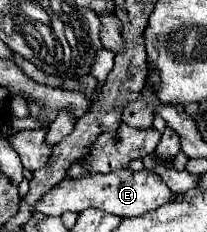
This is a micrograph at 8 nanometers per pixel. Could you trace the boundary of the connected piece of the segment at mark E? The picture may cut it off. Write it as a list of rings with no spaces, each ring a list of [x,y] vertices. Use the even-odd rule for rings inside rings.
[[[129,168],[123,170],[115,170],[109,174],[93,174],[93,176],[83,176],[83,178],[63,178],[57,186],[53,186],[45,198],[41,198],[35,206],[33,212],[41,212],[45,216],[61,216],[63,212],[83,212],[87,208],[97,208],[115,216],[141,216],[147,214],[159,206],[163,206],[163,202],[169,202],[173,198],[173,192],[167,188],[167,184],[161,180],[161,176],[157,176],[151,170],[141,170],[141,172],[133,172]]]

